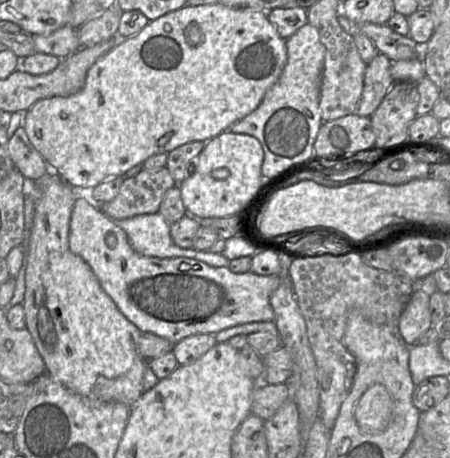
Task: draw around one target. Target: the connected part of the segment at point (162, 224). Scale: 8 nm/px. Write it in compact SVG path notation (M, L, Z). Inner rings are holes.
M158 212L143 214L128 219L113 220L126 233L132 248L139 254L158 258L186 257L200 260L212 267L228 267L230 261L222 254L178 247L170 234L170 223Z

